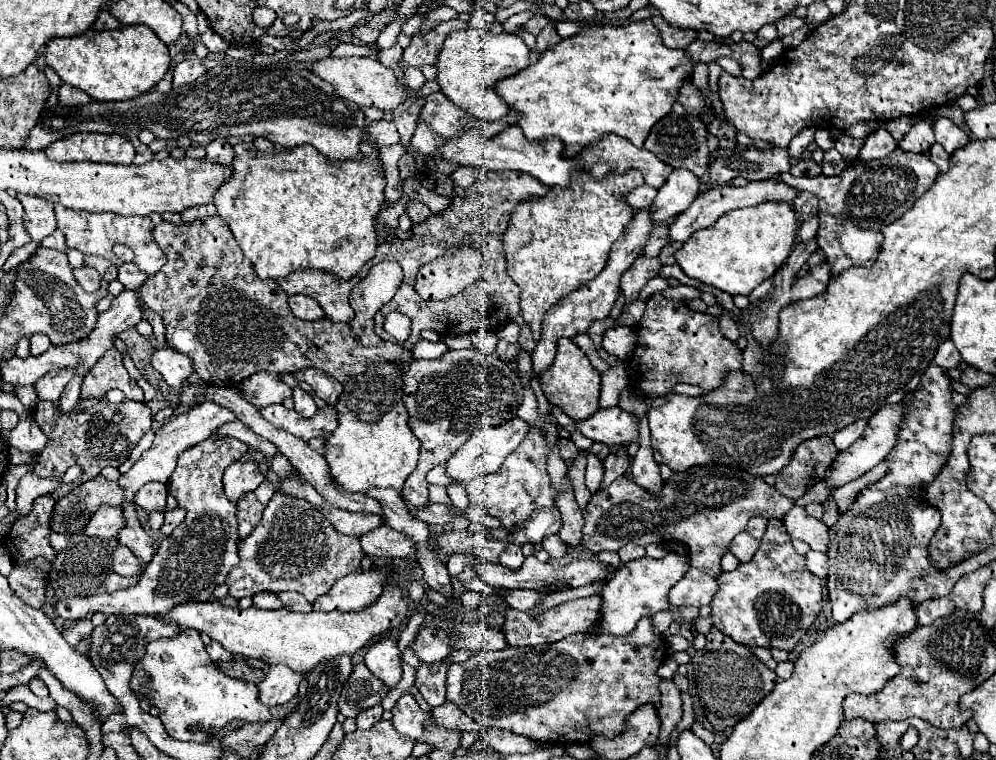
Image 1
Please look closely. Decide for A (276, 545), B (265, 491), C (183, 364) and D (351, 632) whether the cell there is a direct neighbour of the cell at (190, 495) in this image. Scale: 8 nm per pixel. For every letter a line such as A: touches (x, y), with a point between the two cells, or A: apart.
A: touches (236, 564)
B: apart
C: apart
D: touches (183, 603)

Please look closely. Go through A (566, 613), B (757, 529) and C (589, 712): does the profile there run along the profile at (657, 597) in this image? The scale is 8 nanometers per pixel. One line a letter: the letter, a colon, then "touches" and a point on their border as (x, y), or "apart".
A: touches (599, 612)
B: apart
C: touches (621, 635)

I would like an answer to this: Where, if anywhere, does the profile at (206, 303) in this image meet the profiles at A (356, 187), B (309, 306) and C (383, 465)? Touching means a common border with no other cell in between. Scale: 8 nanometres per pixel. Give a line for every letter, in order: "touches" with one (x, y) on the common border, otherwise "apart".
A: touches (242, 250)
B: touches (299, 317)
C: touches (375, 362)

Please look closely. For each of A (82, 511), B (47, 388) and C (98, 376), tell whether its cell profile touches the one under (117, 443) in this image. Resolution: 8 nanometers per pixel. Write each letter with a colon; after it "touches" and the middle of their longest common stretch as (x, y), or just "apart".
A: touches (89, 479)
B: touches (49, 400)
C: touches (92, 398)

